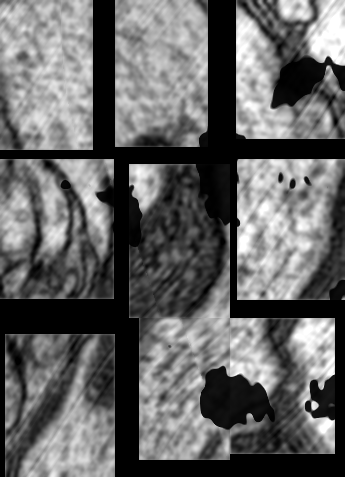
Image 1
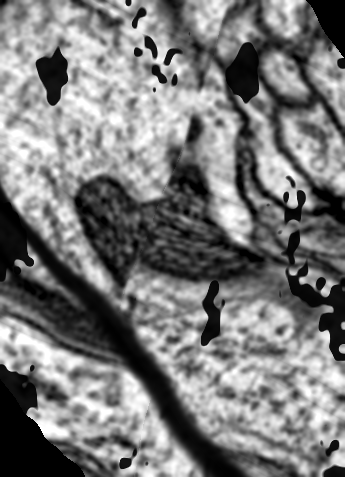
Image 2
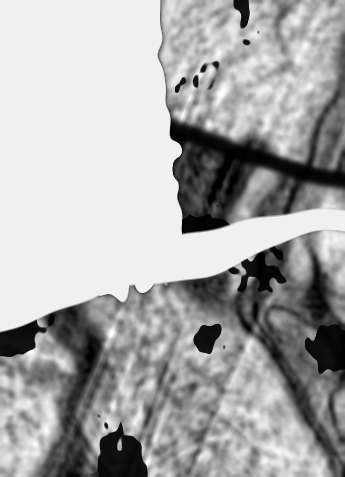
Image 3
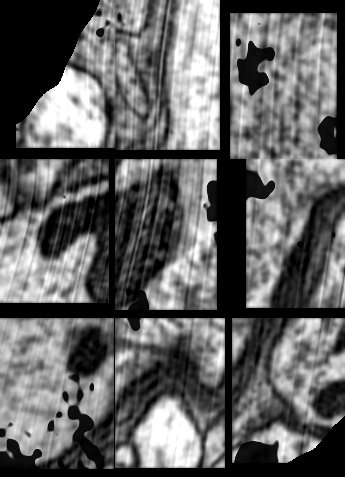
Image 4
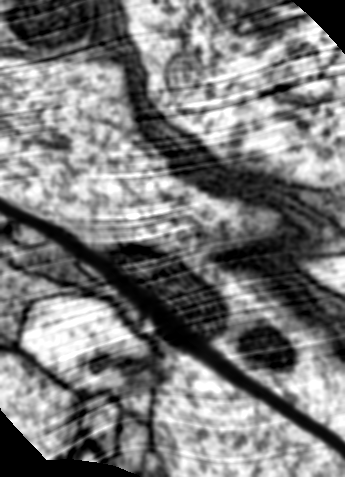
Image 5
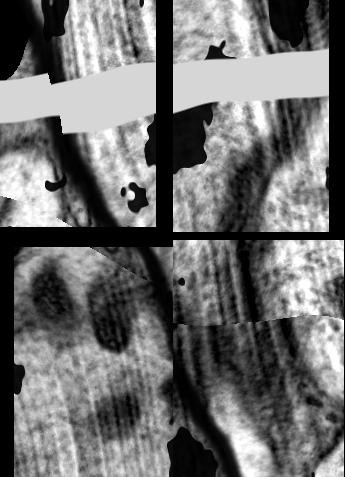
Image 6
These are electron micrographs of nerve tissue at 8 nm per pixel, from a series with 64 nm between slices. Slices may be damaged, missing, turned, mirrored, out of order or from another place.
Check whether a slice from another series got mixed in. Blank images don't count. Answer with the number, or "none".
none

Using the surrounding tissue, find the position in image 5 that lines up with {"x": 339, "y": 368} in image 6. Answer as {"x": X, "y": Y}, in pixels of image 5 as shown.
{"x": 331, "y": 165}

